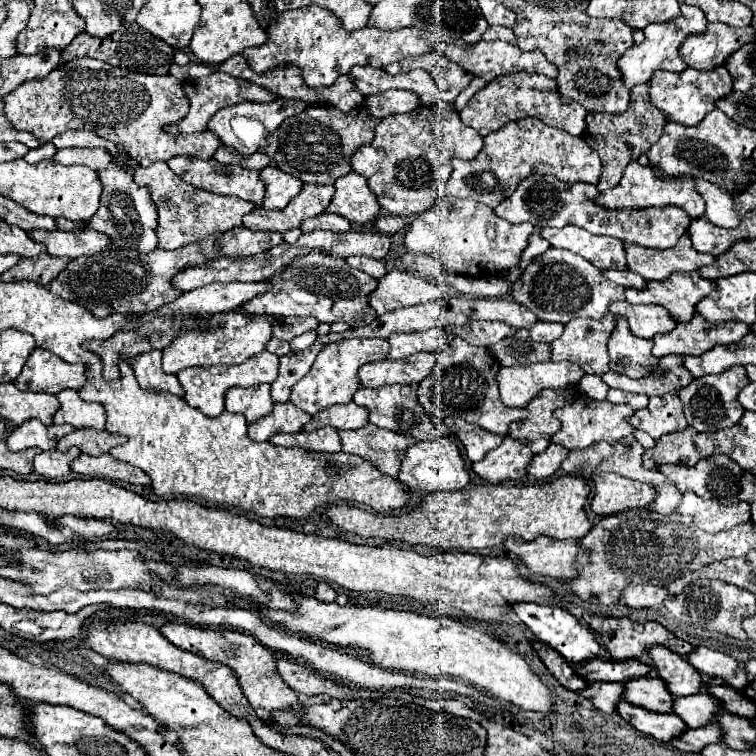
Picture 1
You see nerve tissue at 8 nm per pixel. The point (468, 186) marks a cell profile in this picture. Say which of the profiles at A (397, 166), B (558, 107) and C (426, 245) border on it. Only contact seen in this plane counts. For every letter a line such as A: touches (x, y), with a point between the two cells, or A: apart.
A: touches (462, 158)
B: touches (537, 119)
C: touches (468, 198)

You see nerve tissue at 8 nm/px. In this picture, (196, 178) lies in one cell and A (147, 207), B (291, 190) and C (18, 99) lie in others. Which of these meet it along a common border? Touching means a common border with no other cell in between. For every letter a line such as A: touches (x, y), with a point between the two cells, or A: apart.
A: apart
B: touches (264, 187)
C: touches (190, 156)

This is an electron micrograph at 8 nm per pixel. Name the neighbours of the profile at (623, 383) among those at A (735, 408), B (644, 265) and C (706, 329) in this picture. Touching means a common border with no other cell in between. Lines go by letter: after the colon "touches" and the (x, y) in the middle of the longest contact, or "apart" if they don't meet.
A: touches (685, 386)
B: apart
C: touches (671, 353)

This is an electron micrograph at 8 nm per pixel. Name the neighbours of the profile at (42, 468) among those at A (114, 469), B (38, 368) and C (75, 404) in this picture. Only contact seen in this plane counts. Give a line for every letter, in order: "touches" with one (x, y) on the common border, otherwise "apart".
A: touches (72, 461)
B: apart
C: apart

